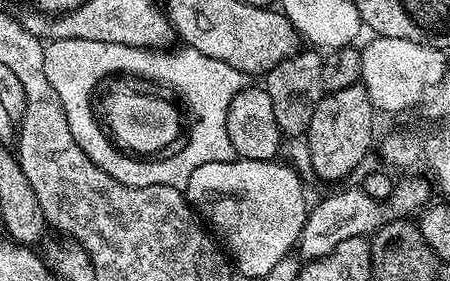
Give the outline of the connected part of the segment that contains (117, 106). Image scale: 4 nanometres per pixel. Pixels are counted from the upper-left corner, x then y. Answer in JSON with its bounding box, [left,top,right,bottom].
[101,82,185,164]

